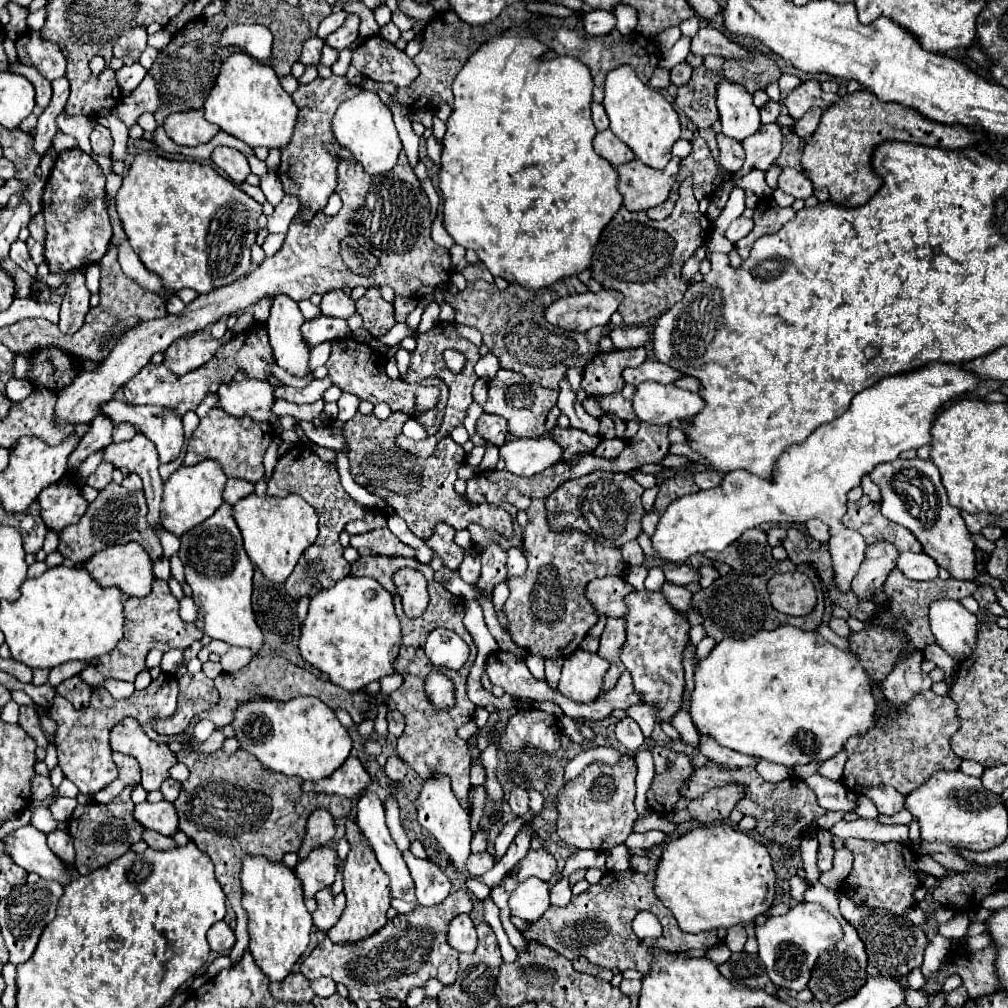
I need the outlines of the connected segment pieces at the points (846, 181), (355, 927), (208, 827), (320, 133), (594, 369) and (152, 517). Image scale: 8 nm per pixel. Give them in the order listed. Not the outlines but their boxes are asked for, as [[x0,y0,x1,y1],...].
[[801,90,983,206],[327,820,389,944],[173,750,351,965],[277,76,359,222],[583,348,645,396],[103,432,163,530]]

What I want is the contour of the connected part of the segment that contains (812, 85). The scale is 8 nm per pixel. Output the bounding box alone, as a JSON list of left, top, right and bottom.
[785,80,827,120]

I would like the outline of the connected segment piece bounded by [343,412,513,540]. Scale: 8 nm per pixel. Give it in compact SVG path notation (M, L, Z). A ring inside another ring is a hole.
M357 412L343 426L343 436L349 444L349 462L353 480L359 486L367 488L371 494L385 498L387 506L391 506L395 514L407 522L409 530L421 540L427 540L433 534L437 522L447 522L455 530L465 530L469 522L475 522L485 530L493 530L505 538L511 538L513 524L511 516L505 509L488 503L473 505L453 490L453 482L457 480L457 470L459 466L465 464L465 451L459 444L455 444L450 436L443 438L437 444L435 452L425 460L397 446L395 440L409 418L411 414L393 412L385 422L381 422L373 414L363 416Z

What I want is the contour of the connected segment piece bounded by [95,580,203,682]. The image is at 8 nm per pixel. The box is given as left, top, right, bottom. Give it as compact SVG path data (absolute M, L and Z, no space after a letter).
M153 580L153 590L145 598L127 598L123 602L123 612L127 614L125 638L121 640L123 650L113 648L105 656L101 656L97 660L97 666L95 666L107 678L133 682L135 676L141 670L145 670L145 656L147 656L149 650L153 650L153 648L159 648L161 652L171 650L171 648L185 650L195 640L201 640L201 636L203 636L203 632L193 622L183 622L179 618L179 602L171 594L165 580Z

